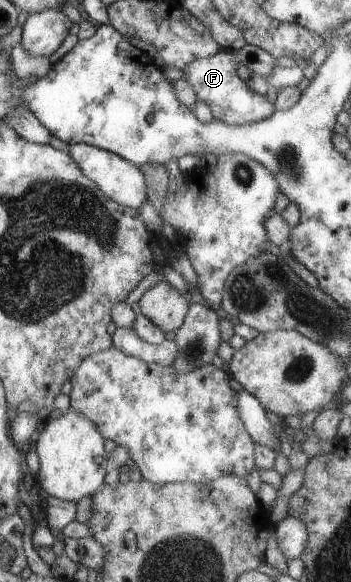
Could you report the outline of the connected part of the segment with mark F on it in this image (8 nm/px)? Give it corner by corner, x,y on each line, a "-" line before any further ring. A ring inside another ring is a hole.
221,50
213,56
197,58
189,62
182,69
185,75
181,79
193,87
196,98
211,109
215,120
234,126
267,119
276,111
274,104
270,103
266,96
253,91
238,76
238,63
233,51

